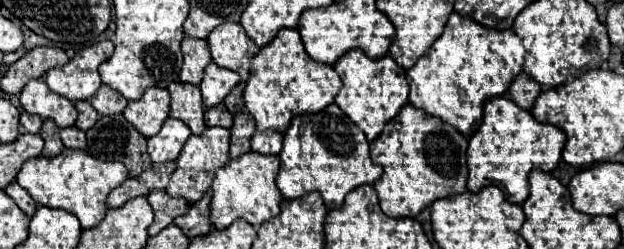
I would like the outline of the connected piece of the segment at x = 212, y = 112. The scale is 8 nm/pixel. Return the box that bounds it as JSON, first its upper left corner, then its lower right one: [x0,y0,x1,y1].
[206,106,232,128]

